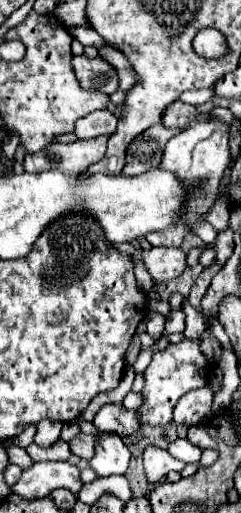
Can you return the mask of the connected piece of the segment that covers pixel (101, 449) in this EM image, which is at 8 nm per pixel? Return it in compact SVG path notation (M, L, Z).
M97 433L97 451L95 457L88 462L79 462L78 469L81 471L85 467L93 467L99 477L107 475L123 475L127 471L129 463L129 449L125 447L123 439L113 435L113 433Z

